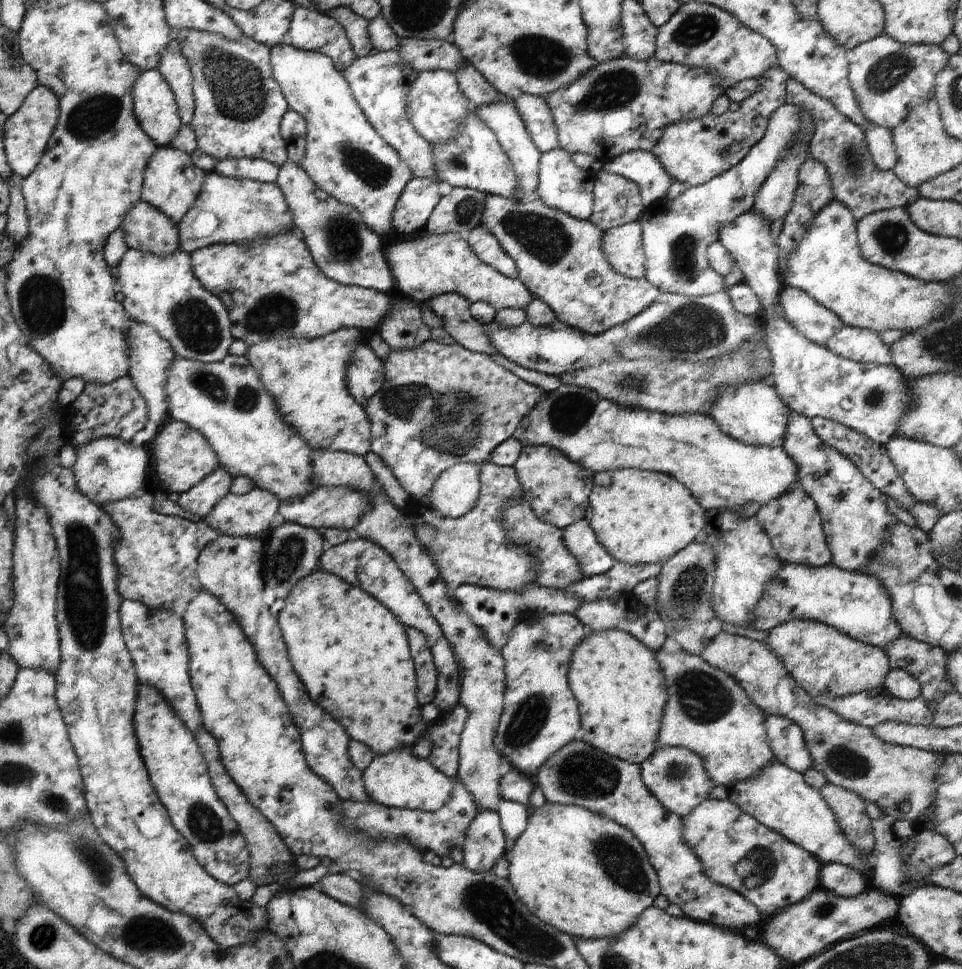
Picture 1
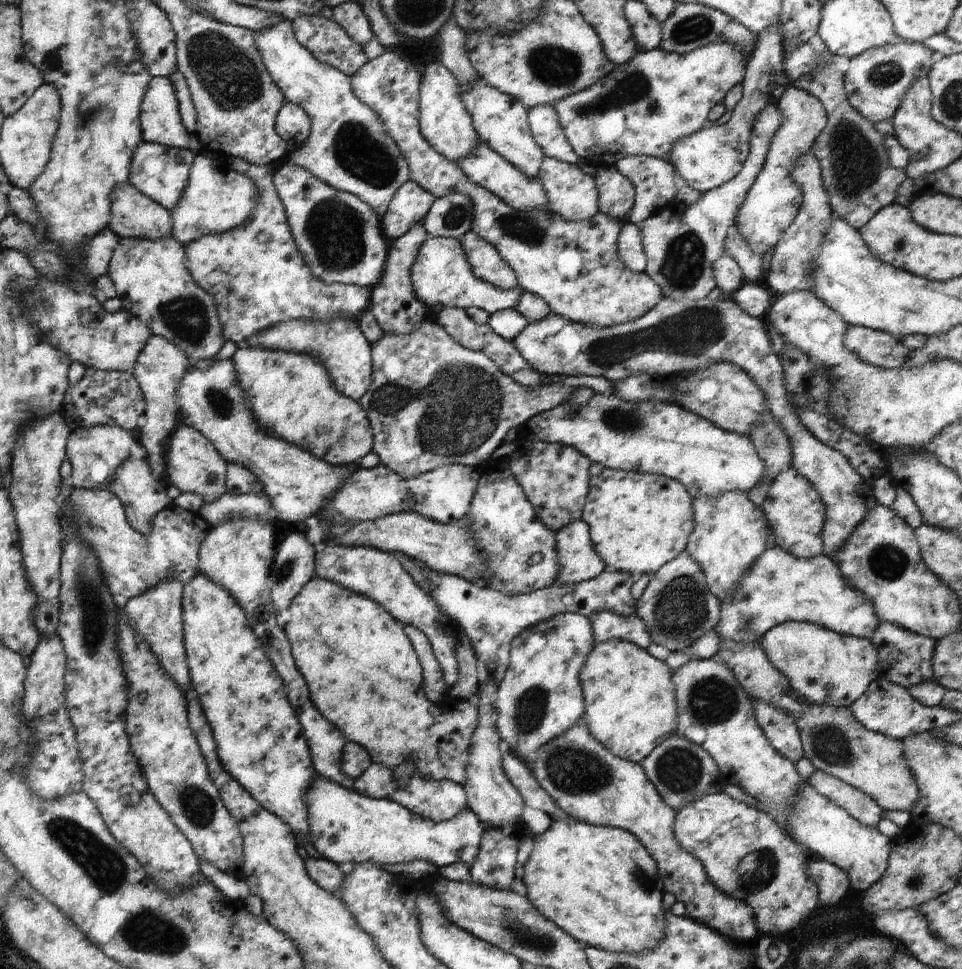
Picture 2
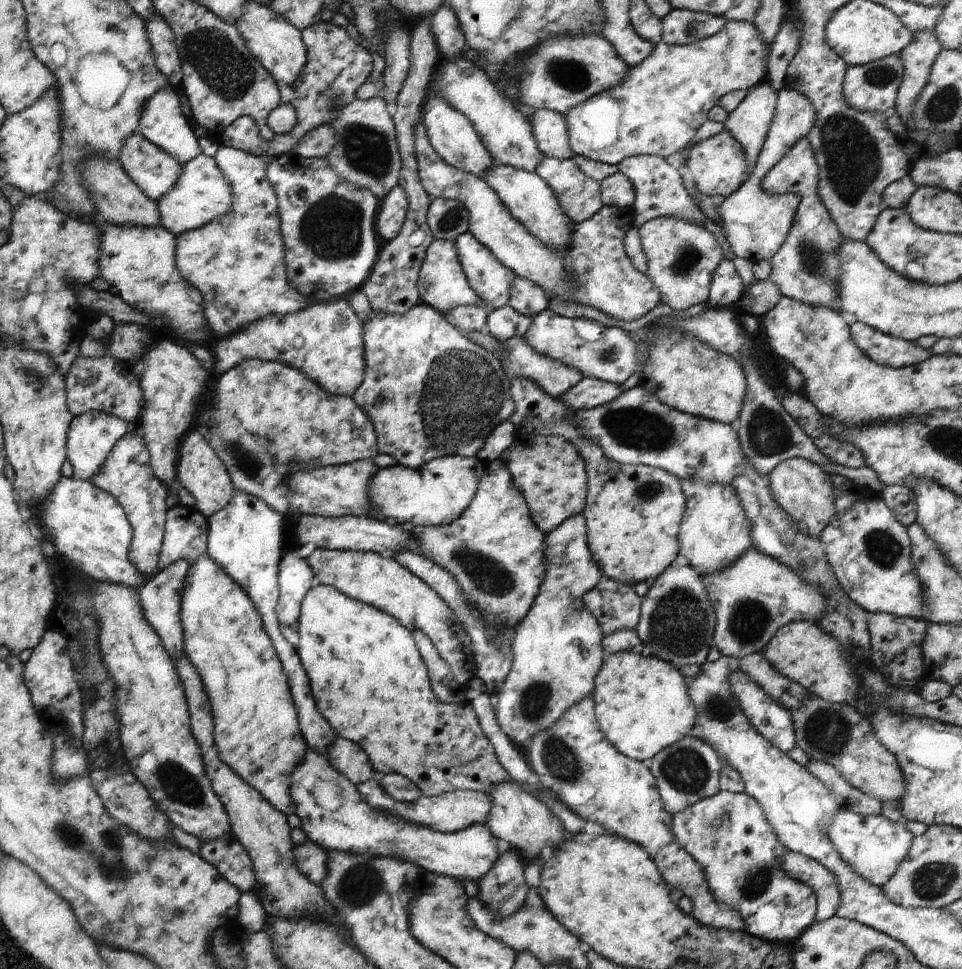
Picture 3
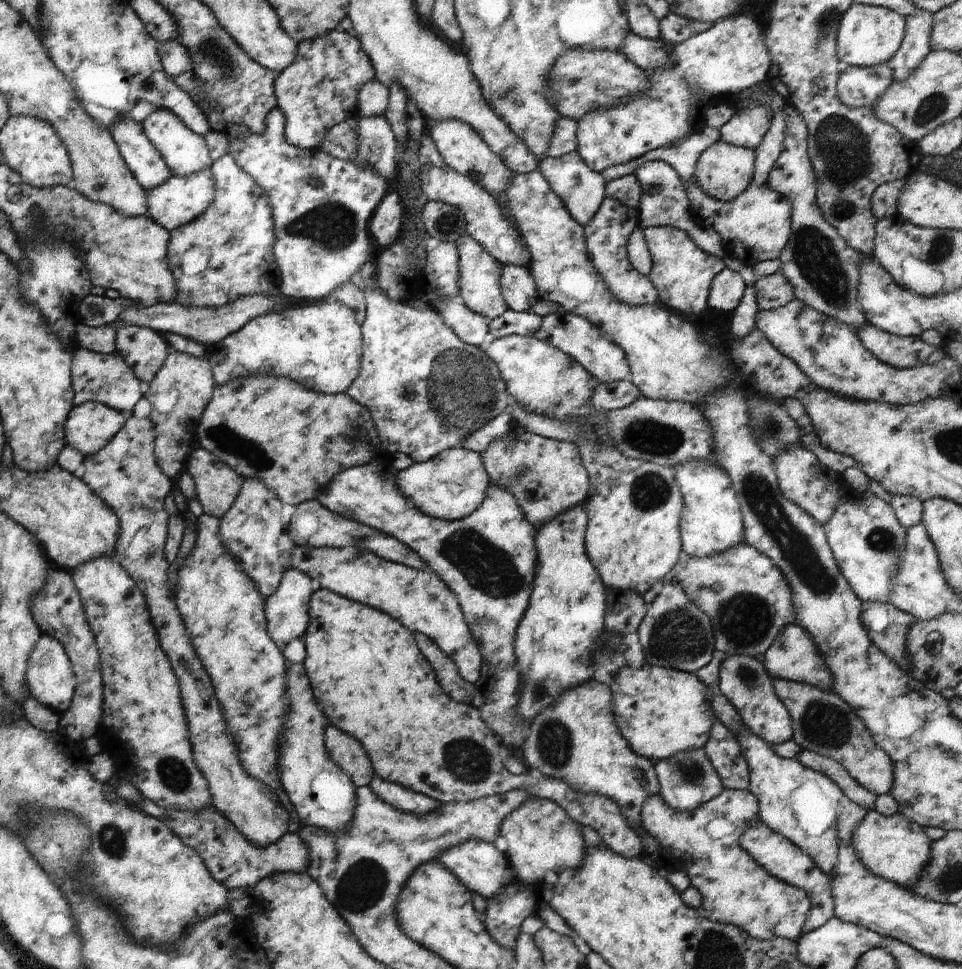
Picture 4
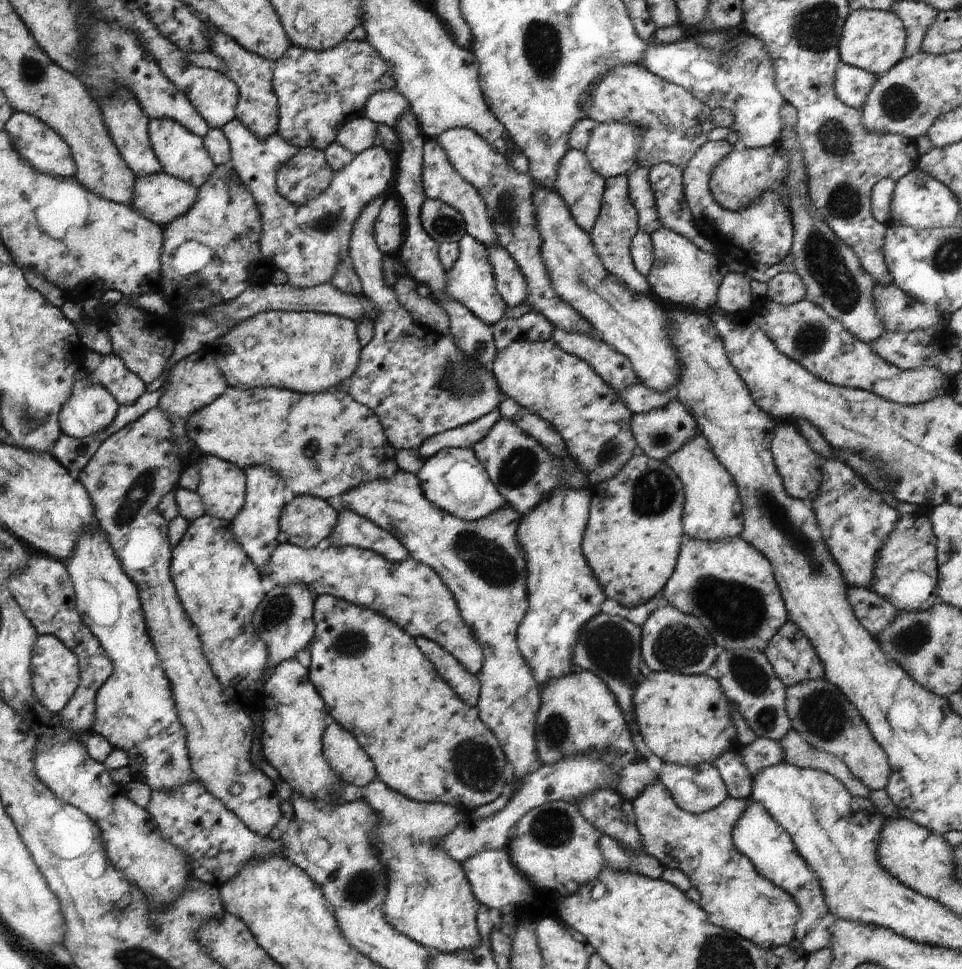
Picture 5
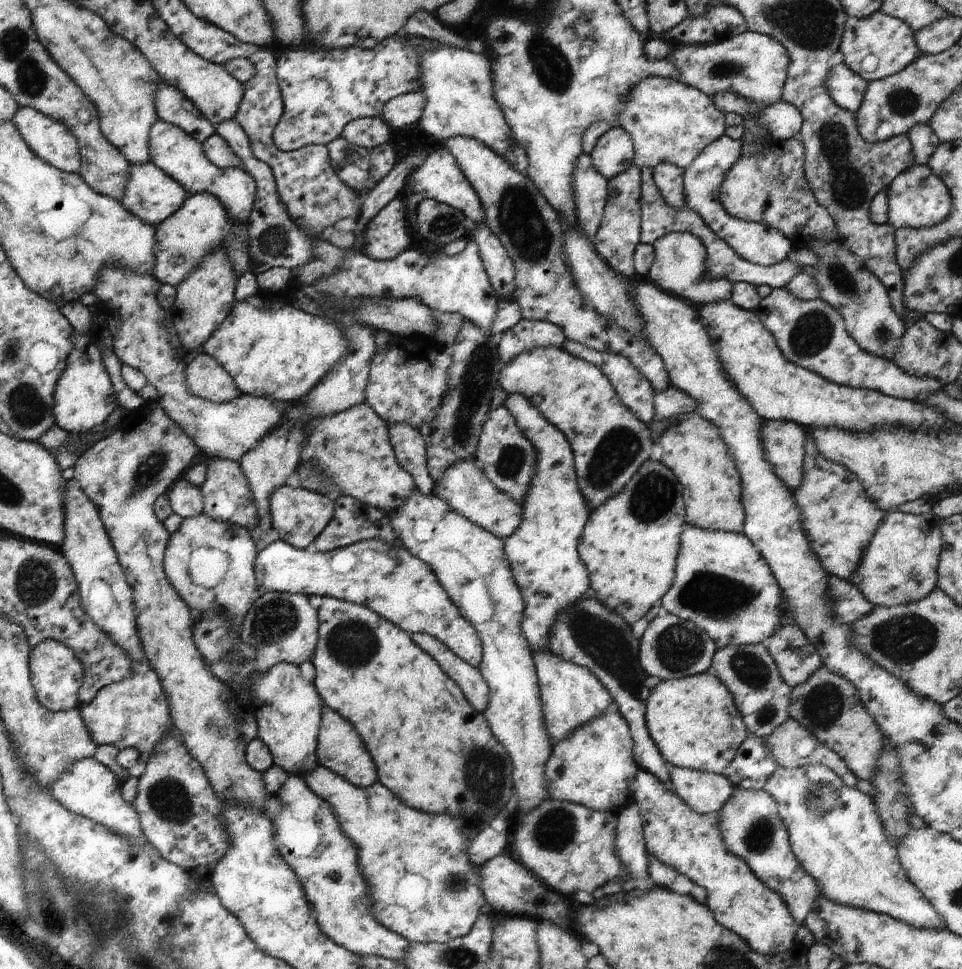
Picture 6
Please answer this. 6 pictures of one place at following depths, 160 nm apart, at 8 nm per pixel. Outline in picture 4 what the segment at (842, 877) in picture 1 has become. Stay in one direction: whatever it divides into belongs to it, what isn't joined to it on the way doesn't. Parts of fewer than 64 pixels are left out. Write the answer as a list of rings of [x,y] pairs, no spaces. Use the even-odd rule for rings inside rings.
[[[760,819],[746,824],[741,836],[738,838],[739,846],[761,867],[765,872],[774,876],[785,884],[799,888],[810,900],[810,907],[805,922],[801,927],[801,936],[825,924],[834,916],[833,899],[830,882],[827,875],[815,866],[815,863],[790,840],[770,829]]]

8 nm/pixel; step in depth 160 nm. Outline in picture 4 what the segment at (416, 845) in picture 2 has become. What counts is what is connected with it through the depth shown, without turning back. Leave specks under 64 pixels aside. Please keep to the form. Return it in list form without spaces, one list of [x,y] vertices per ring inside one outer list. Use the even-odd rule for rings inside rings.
[[[285,660],[284,674],[284,705],[286,713],[280,731],[277,731],[276,744],[278,745],[277,764],[278,779],[281,788],[287,794],[298,816],[299,826],[307,825],[315,828],[324,828],[334,833],[345,832],[344,826],[351,818],[354,806],[351,809],[330,813],[323,810],[311,796],[311,776],[327,770],[337,774],[339,778],[348,778],[347,775],[330,759],[324,747],[324,716],[315,704],[303,663],[294,663]],[[471,839],[457,846],[443,851],[435,860],[441,863],[447,871],[452,872],[461,884],[464,884],[472,893],[482,896],[485,900],[498,895],[503,886],[511,881],[508,860],[501,851],[495,849],[493,843]]]

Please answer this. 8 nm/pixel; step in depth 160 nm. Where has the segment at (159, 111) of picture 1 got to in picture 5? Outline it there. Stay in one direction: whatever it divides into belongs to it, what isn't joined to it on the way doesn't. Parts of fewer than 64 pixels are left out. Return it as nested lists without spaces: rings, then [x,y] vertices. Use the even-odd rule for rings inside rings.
[[[150,119],[146,127],[151,150],[164,173],[185,181],[193,188],[198,189],[210,177],[210,174],[215,172],[215,164],[206,153],[202,139],[177,122],[169,119]]]

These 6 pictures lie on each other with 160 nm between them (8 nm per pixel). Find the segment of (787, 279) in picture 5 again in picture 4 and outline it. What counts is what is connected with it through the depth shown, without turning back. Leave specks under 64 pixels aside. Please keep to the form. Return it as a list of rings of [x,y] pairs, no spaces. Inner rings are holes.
[[[779,271],[757,278],[752,287],[759,311],[782,307],[794,299],[791,285]]]

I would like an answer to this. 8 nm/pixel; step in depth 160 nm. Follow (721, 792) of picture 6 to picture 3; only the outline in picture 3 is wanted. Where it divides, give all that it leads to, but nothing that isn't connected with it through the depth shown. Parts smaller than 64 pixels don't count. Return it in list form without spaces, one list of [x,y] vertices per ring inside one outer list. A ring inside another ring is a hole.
[[[683,737],[657,752],[655,756],[647,760],[646,765],[655,779],[663,810],[670,815],[681,812],[698,800],[719,792],[720,760],[716,756],[716,750],[701,738]]]

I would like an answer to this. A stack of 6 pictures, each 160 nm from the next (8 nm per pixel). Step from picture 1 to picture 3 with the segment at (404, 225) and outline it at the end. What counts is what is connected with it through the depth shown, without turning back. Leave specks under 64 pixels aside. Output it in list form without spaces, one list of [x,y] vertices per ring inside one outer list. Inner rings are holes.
[[[395,185],[381,200],[374,218],[376,235],[382,244],[397,236],[406,213],[407,199],[403,189]]]

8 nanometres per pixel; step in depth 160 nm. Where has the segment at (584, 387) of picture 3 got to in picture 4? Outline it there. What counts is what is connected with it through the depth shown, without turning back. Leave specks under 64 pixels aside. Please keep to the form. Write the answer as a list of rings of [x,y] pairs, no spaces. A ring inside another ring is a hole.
[[[629,380],[599,383],[593,389],[590,403],[594,409],[612,411],[629,406],[641,397],[638,388]]]

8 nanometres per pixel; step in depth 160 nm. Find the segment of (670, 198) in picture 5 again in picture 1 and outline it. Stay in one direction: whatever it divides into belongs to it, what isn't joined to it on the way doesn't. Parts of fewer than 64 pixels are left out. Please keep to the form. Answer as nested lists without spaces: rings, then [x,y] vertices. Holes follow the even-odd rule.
[[[650,151],[615,152],[607,161],[601,163],[600,169],[615,176],[622,176],[635,184],[644,208],[665,198],[667,188],[673,181]]]

